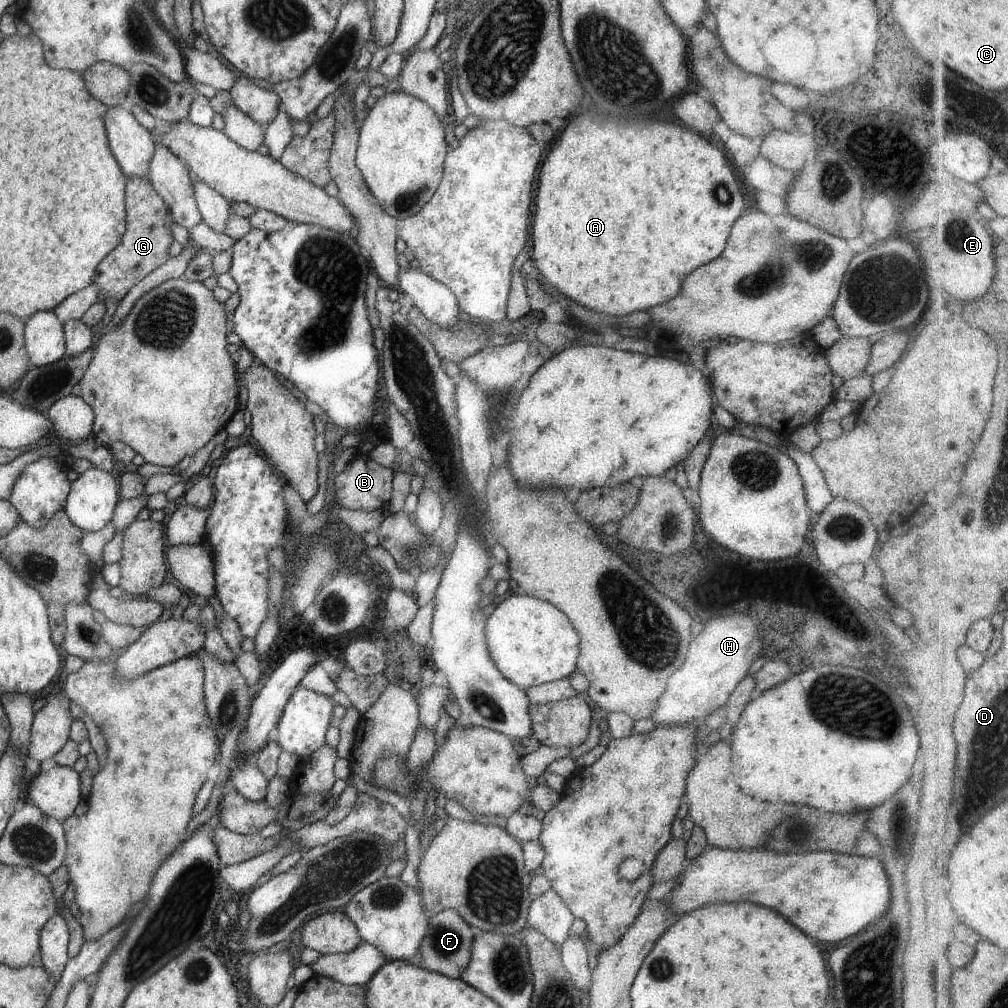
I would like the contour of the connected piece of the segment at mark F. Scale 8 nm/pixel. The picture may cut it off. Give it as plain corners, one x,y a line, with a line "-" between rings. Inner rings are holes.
451,908
442,910
434,915
429,915
425,936
421,938
418,946
417,953
419,953
421,961
417,965
425,970
447,976
447,978
459,978
461,972
463,972
463,968
469,962
471,944
473,944
473,938
478,933
479,930
476,927
467,924
457,914
457,911

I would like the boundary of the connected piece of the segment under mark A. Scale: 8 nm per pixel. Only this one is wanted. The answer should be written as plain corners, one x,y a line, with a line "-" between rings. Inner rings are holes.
585,112
574,114
567,119
567,124
559,138
552,143
552,148
545,151
543,161
537,170
535,191
533,193
533,207
529,241
535,275
542,282
555,286
565,298
594,312
607,314
607,316
623,316
631,312
646,311
651,306
667,302
673,298
685,280
689,271
706,264
721,254
730,233
733,222
739,218
743,207
743,194
735,176
731,171
730,160
715,139
699,135
687,128
669,122
645,120
627,120
627,118
609,118
607,114

